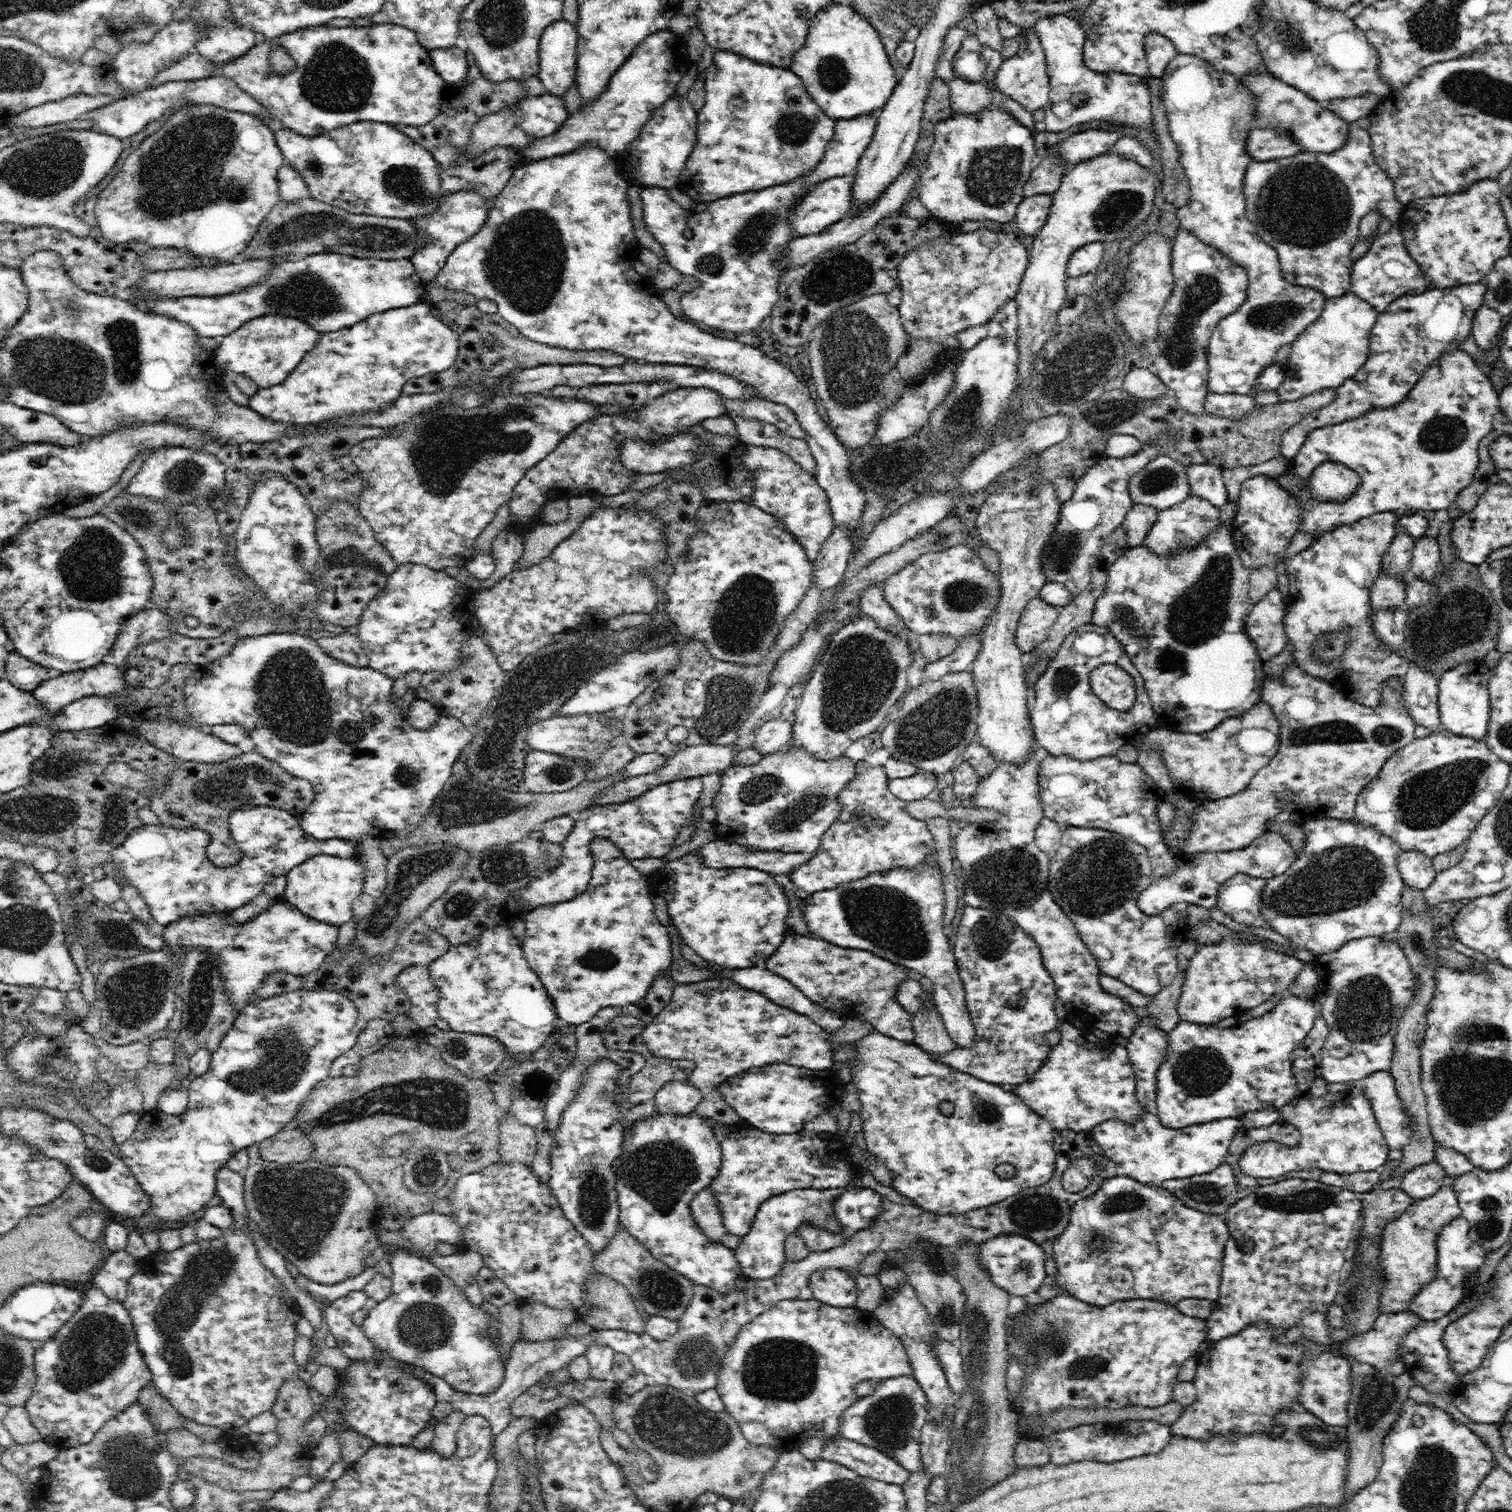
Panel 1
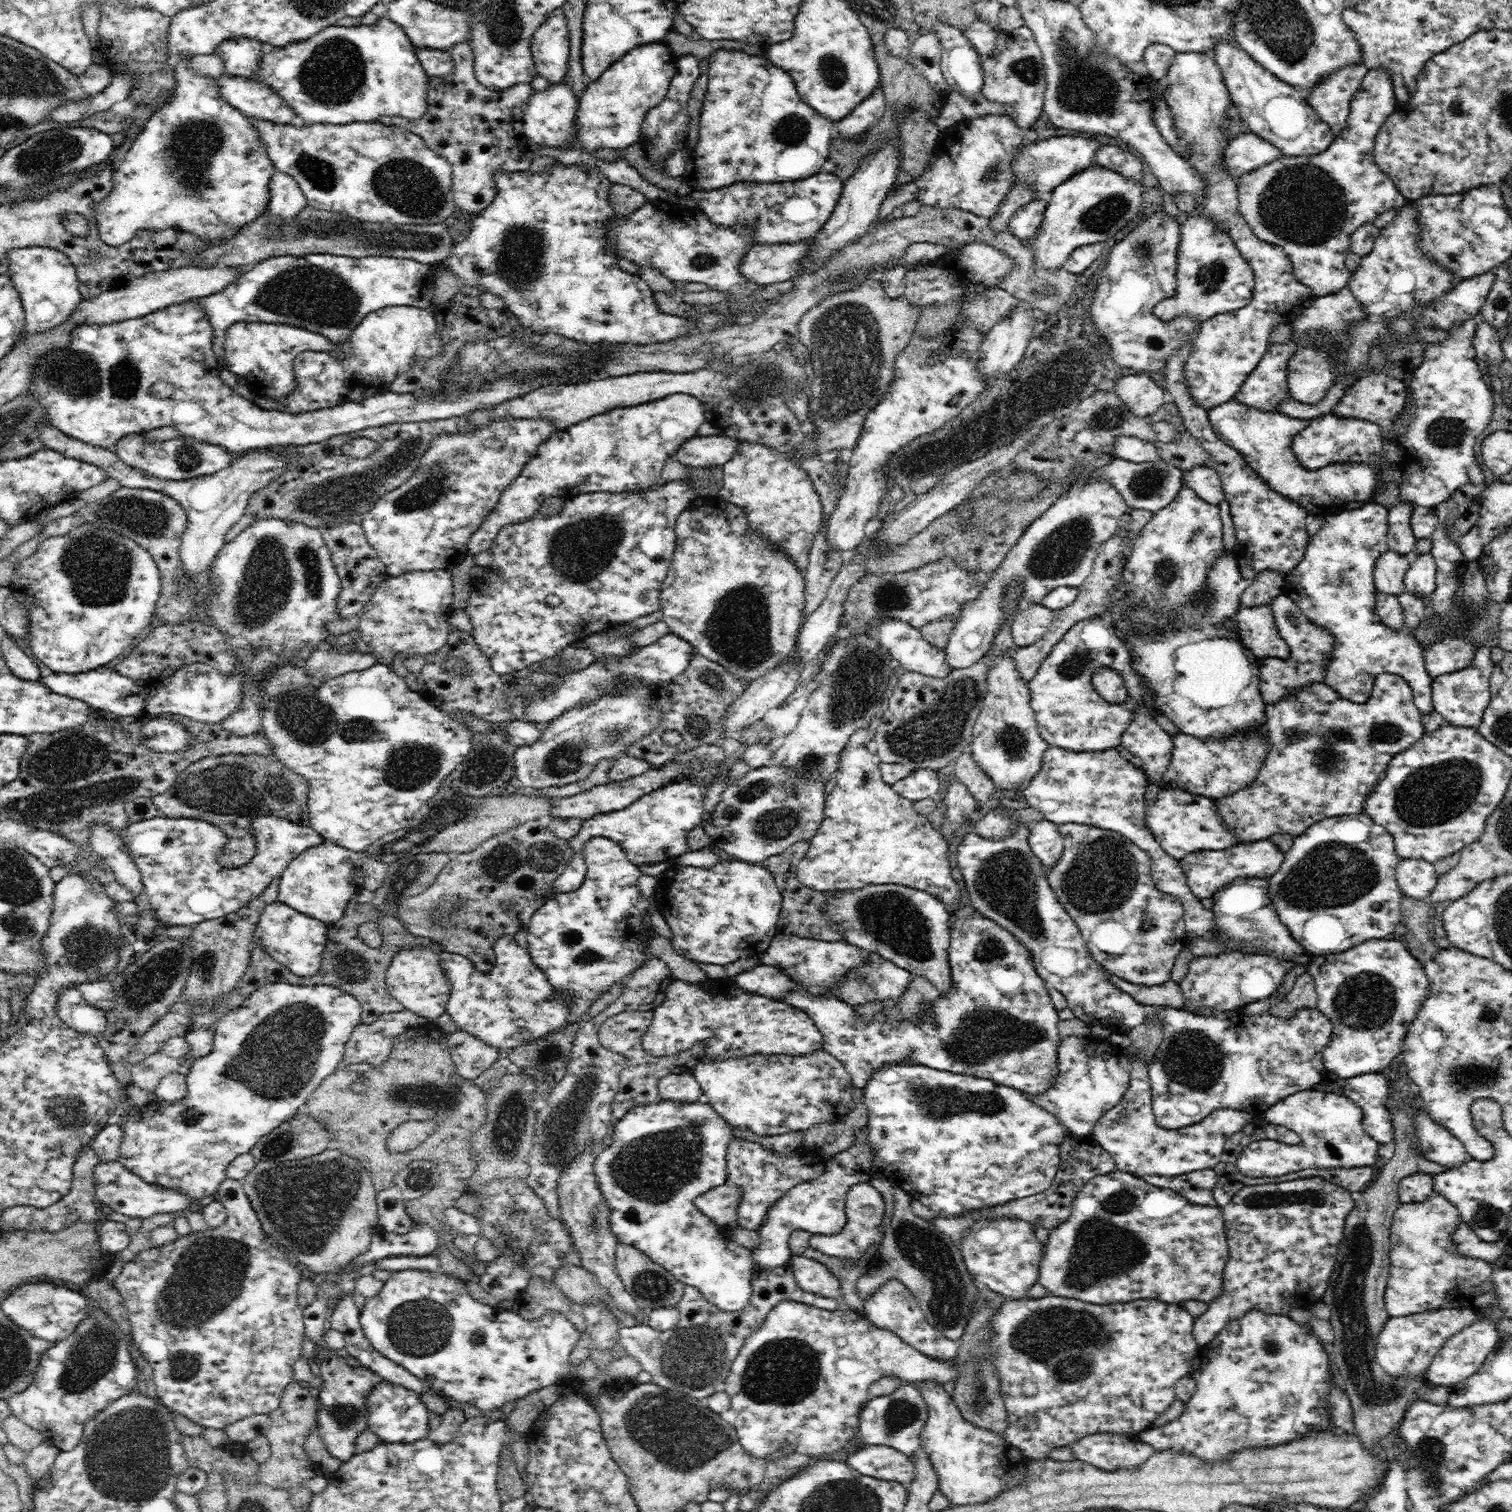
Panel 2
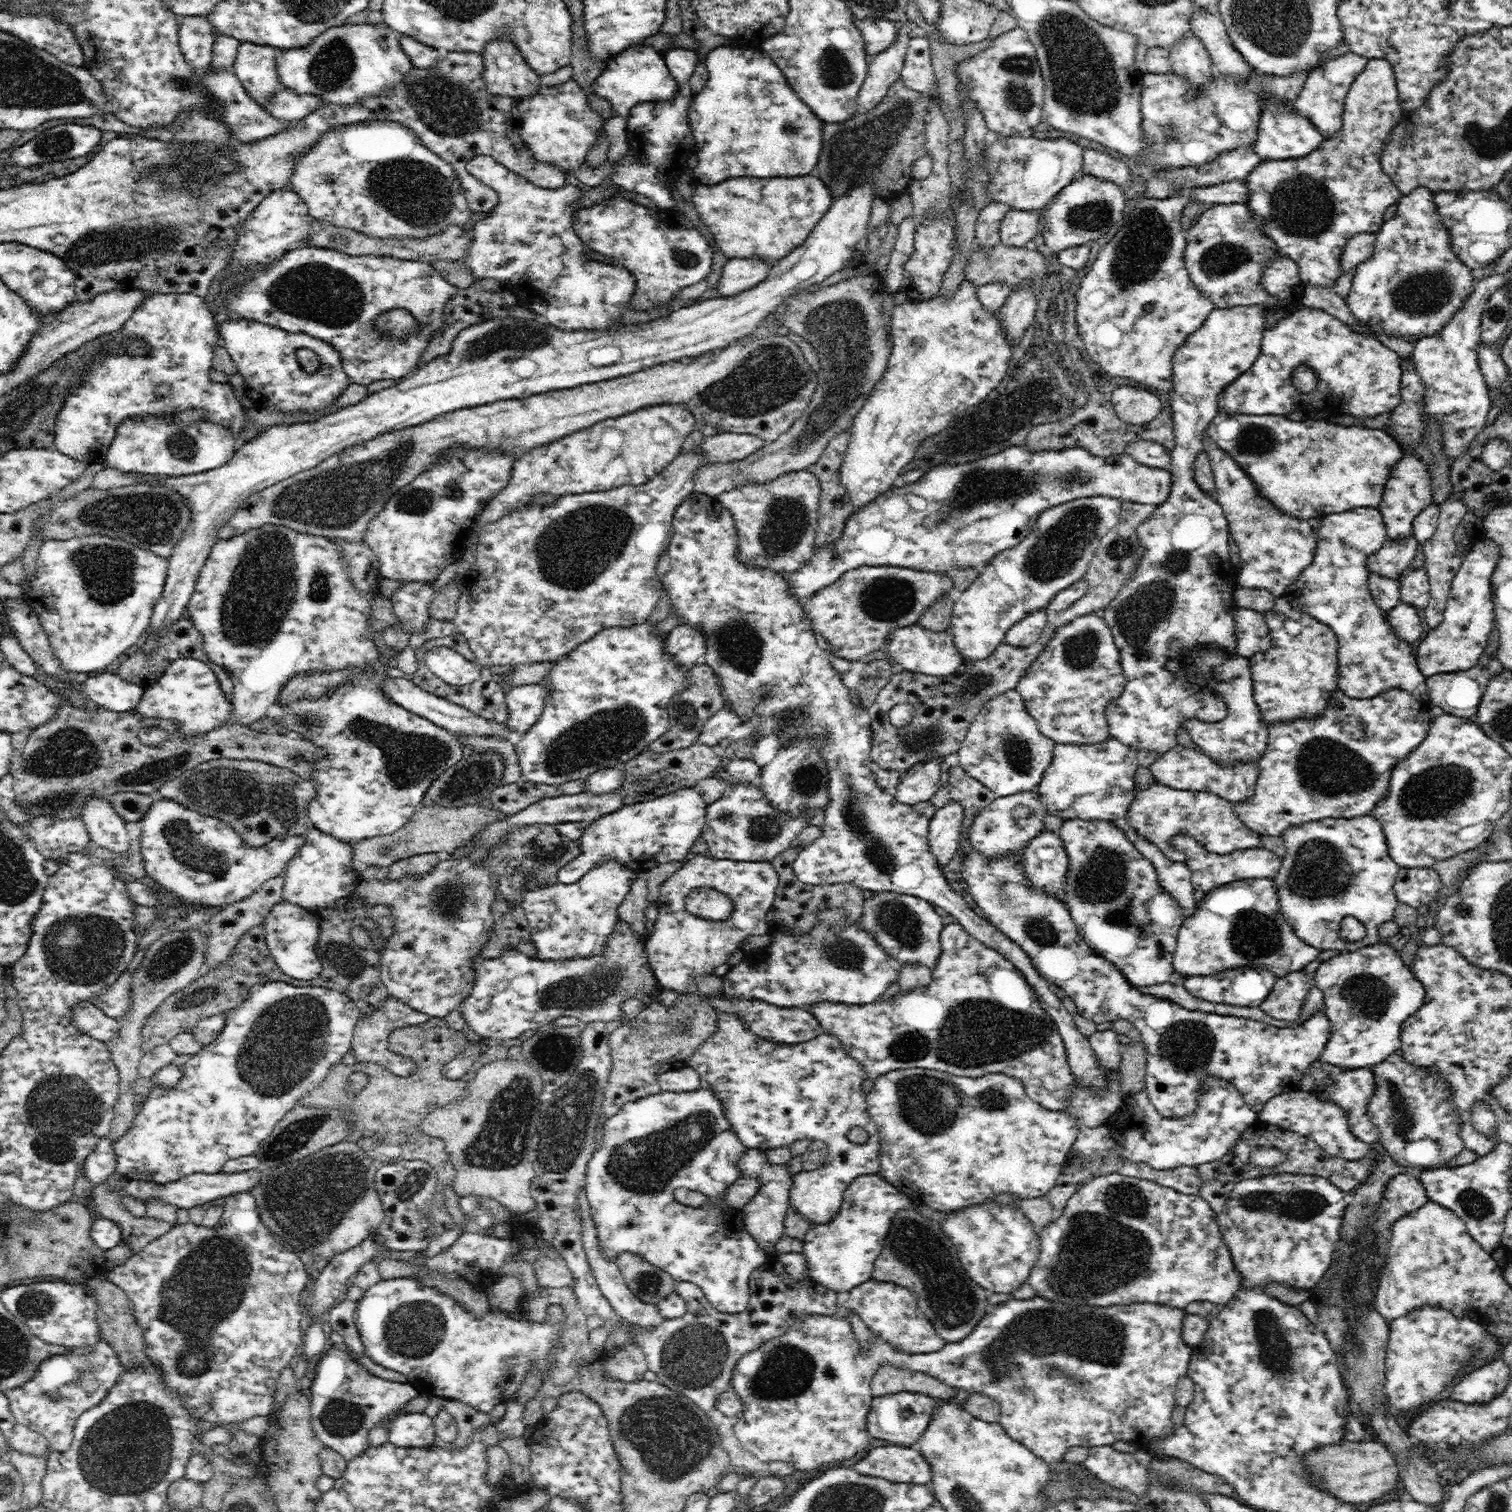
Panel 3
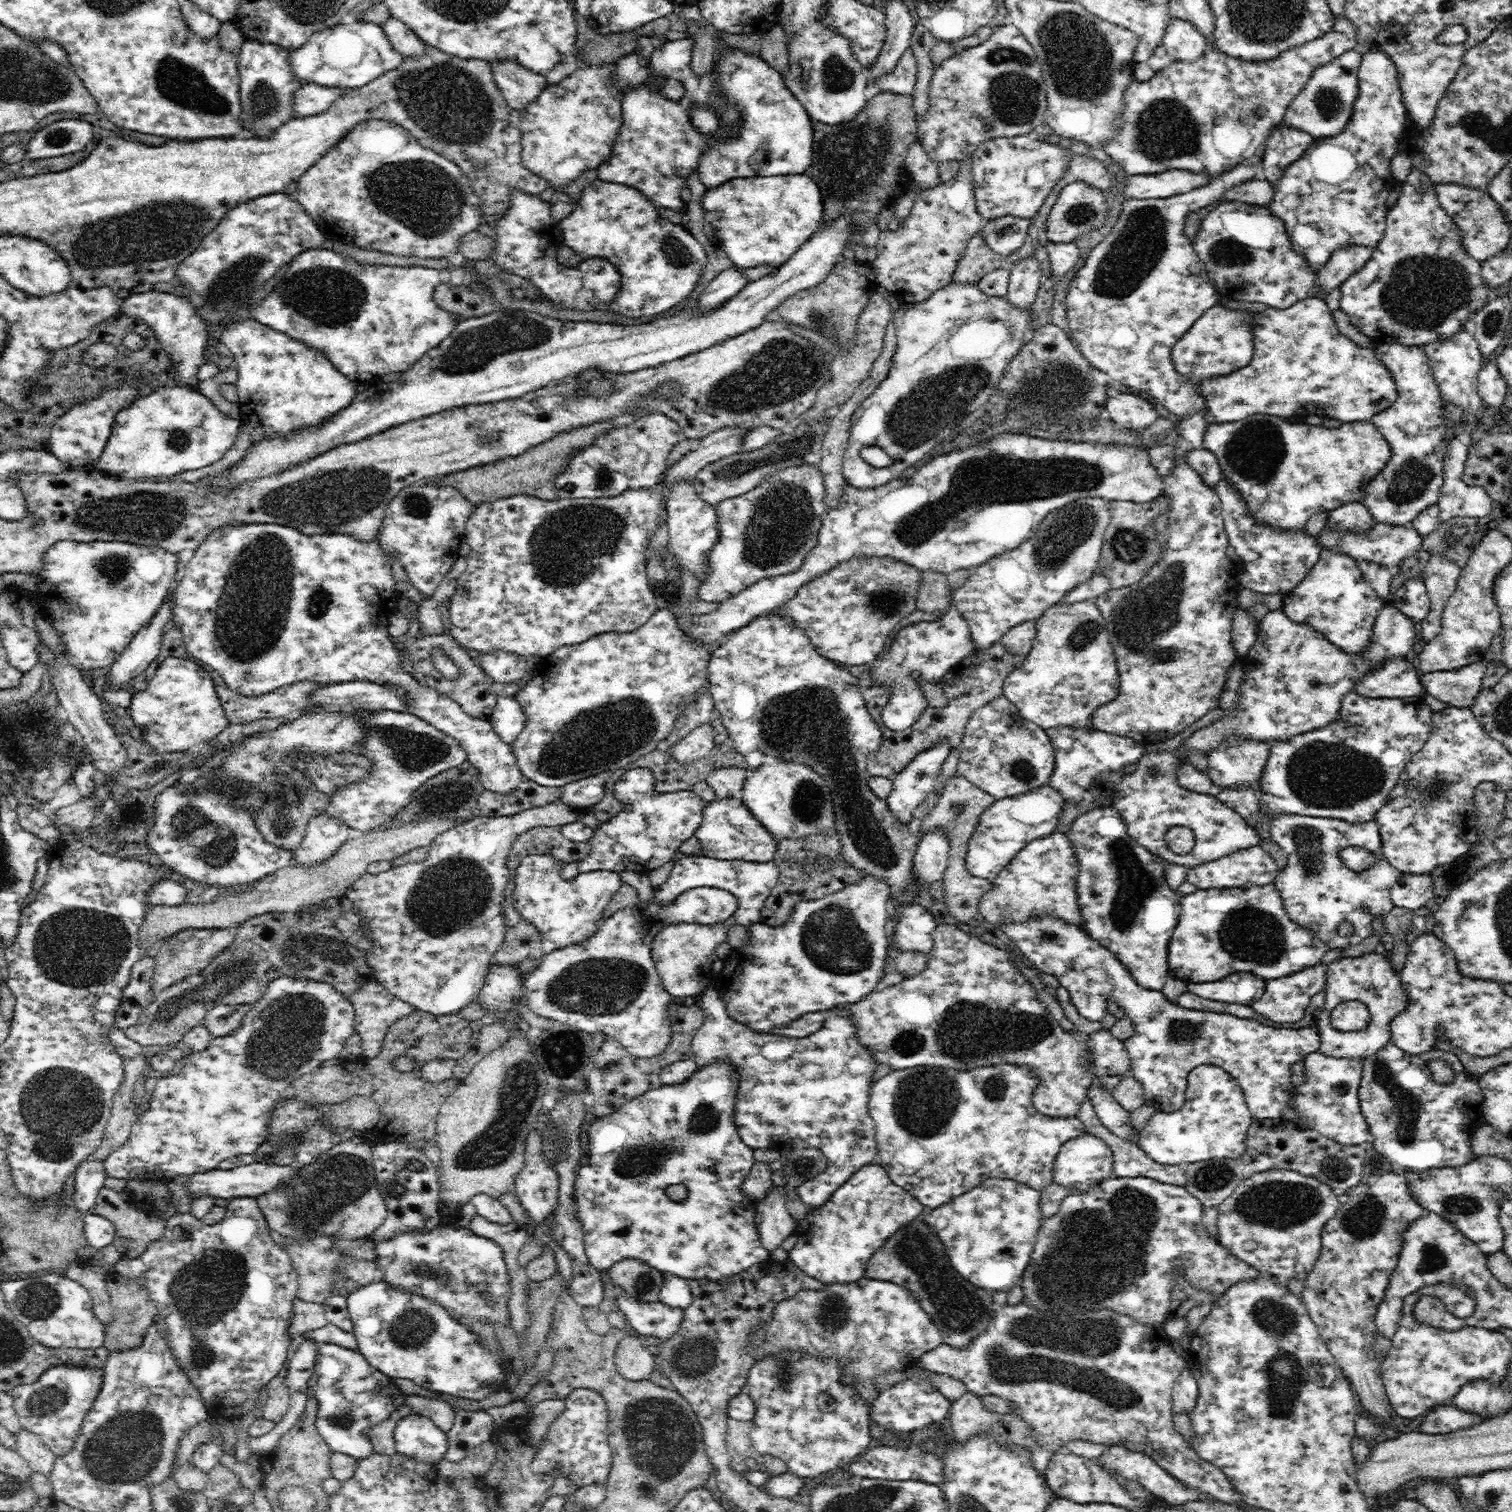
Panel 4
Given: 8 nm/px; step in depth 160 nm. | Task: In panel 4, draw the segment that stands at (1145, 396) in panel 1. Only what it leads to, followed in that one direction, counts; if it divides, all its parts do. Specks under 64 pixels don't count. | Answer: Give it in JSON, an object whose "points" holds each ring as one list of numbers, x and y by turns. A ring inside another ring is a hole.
{"points":[[1114,392,1108,398,1105,412,1118,428,1139,432,1159,417,1158,411,1148,401,1134,394]]}

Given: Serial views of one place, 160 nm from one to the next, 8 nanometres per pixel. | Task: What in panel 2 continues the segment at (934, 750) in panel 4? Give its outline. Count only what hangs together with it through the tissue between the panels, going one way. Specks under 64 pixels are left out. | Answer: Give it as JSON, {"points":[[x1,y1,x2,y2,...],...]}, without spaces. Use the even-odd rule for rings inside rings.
{"points":[[917,769,910,771,907,778,896,782,892,788,901,797,908,798,908,800,914,803,938,792,939,784,938,772,933,769]]}

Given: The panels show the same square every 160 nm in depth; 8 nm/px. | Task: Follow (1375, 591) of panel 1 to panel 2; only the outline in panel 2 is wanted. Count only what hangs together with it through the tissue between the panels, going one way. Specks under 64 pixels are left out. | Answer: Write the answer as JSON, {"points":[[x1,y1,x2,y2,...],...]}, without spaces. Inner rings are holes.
{"points":[[1387,550,1374,566,1373,579,1377,592,1401,595,1404,592,1404,576,1411,556]]}

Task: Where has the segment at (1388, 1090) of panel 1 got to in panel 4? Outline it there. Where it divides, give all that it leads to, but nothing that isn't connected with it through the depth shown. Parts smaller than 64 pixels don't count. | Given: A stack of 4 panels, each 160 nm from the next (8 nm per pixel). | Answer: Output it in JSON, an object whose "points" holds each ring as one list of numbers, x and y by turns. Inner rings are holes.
{"points":[[1319,1050,1304,1058,1305,1081,1298,1086,1290,1100,1290,1105,1298,1109,1298,1120,1303,1128,1314,1129,1326,1138,1343,1145,1371,1142,1366,1117,1361,1113,1358,1088,1362,1078,1362,1060,1356,1057,1336,1058,1322,1054]]}

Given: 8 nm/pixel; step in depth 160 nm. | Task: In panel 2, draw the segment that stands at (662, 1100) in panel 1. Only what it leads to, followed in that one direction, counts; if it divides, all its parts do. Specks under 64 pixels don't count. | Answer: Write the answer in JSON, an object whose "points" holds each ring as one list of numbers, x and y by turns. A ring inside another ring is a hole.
{"points":[[692,1072,668,1074,660,1079,657,1087,661,1100,696,1102,696,1100,704,1099,704,1094]]}

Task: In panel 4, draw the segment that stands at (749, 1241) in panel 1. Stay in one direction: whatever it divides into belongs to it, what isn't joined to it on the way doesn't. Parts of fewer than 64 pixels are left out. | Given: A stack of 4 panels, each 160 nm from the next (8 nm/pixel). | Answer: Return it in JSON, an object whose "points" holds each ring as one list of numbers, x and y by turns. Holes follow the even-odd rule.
{"points":[[706,988,706,990,700,994,700,1005,702,1005,702,1012,704,1012,704,1023,702,1027,696,1030,696,1034,694,1034,694,1038,691,1042,694,1055,693,1059,699,1067,708,1066,708,1064,712,1064,712,1062,721,1062,723,1060,728,1060,736,1067,739,1074,739,1087,735,1100,735,1123,736,1130,741,1136,742,1142,752,1149,762,1148,762,1150,768,1150,768,1148,772,1148,780,1152,784,1149,791,1148,818,1147,827,1158,827,1167,818,1174,816,1178,813,1178,812,1181,804,1181,795,1188,804,1204,807,1204,809,1207,820,1208,828,1198,831,1198,832,1192,834,1192,836,1188,840,1188,856,1170,860,1170,863,1166,877,1162,878,1149,875,1139,875,1122,869,1115,868,1101,871,1095,871,1086,873,1085,872,1075,876,1070,878,1062,875,1061,870,1051,859,1043,859,1038,855,1031,855,1023,850,1019,850,1013,846,1010,830,1010,824,1012,825,1016,828,1014,828,1020,825,1020,824,1026,816,1031,816,1034,812,1034,810,1038,786,1038,786,1036,778,1036,774,1042,766,1042,760,1052,758,1052,758,1034,756,1034,756,1031,743,1026,740,1022,733,1020,729,1016,724,1001,722,1001,715,989]]}

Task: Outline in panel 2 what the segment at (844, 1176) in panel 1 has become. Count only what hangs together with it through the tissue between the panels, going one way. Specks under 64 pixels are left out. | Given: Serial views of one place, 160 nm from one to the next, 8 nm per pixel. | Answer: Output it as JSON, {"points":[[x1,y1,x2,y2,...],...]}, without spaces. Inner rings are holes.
{"points":[[734,1137,729,1142,726,1155,727,1180,739,1186,742,1198,738,1205,738,1225,743,1229,758,1231,760,1226,768,1220,767,1212,778,1202,788,1190,800,1182,810,1182,824,1174,826,1158,816,1151,816,1147,803,1144,787,1153,780,1153,774,1149,766,1149,758,1142,751,1142]]}

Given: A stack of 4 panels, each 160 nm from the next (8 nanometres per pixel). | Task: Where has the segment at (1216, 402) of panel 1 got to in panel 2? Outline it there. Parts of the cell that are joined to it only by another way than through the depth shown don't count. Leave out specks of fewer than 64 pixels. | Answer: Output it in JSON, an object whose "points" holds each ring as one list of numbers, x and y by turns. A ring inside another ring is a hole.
{"points":[[1234,399,1207,413,1216,436,1235,448,1270,489,1298,503,1307,514,1327,517,1372,502,1378,479,1369,462,1334,462,1316,470,1300,466,1292,448,1293,438,1308,426,1309,420,1290,418,1278,411,1264,412,1246,407]]}

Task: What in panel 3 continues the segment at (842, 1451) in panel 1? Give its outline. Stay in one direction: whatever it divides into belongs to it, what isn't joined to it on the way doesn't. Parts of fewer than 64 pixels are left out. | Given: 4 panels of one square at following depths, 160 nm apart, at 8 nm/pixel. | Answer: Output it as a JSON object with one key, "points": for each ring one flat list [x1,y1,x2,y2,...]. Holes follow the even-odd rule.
{"points":[[901,1445,878,1446,869,1450,866,1456,861,1458,855,1469,863,1475,870,1477,882,1477,890,1482,905,1482,915,1485,931,1485,931,1466,919,1450,914,1450,911,1446]]}

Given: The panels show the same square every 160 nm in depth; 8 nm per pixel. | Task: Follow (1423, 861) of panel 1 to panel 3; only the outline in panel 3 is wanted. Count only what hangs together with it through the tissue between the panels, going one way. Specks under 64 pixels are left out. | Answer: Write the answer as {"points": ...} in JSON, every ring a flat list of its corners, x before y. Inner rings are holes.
{"points":[[1399,867,1399,872,1393,885,1396,898,1400,903,1406,903,1418,910,1430,900,1435,900,1439,890,1443,888,1441,879,1435,868]]}

